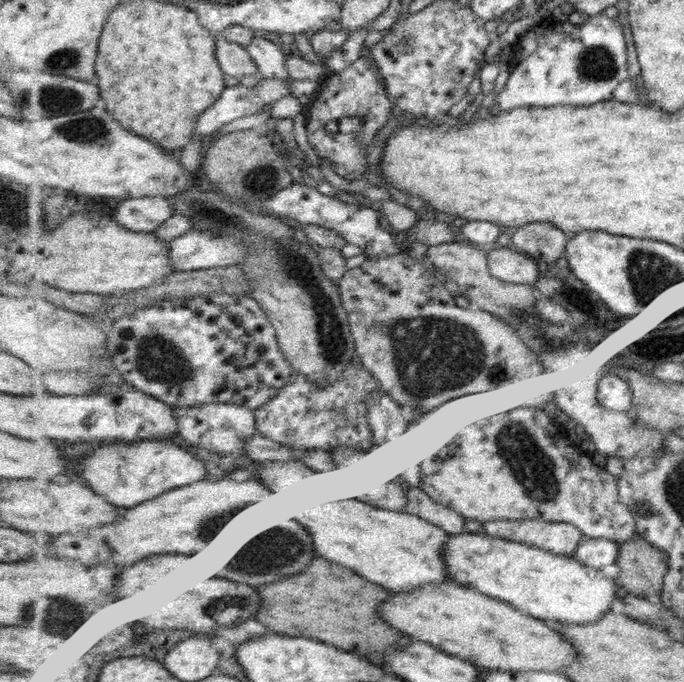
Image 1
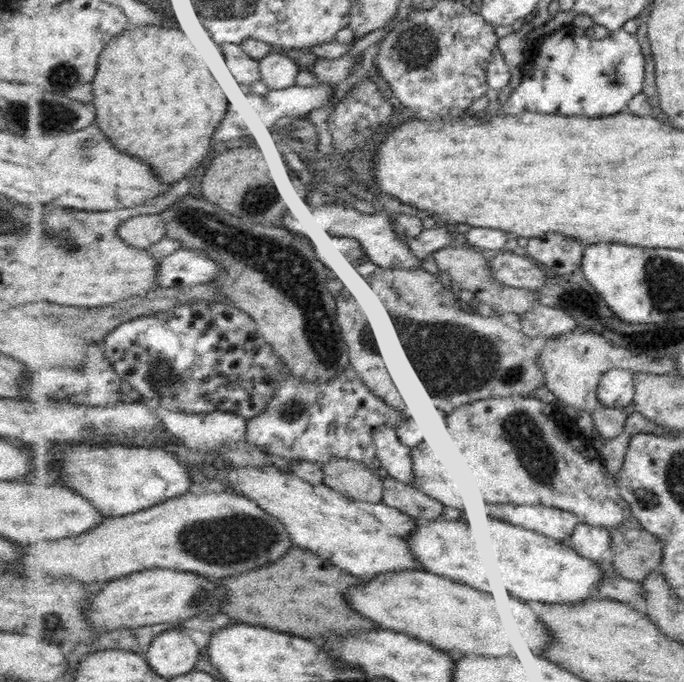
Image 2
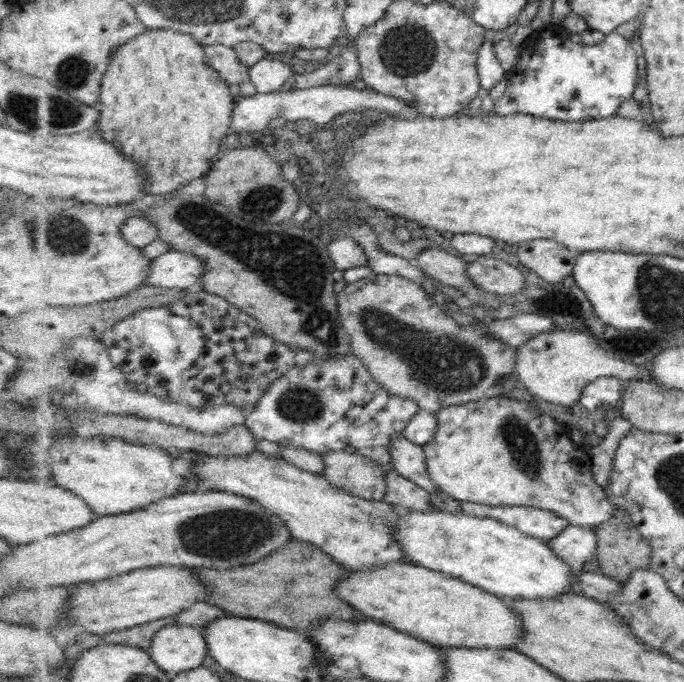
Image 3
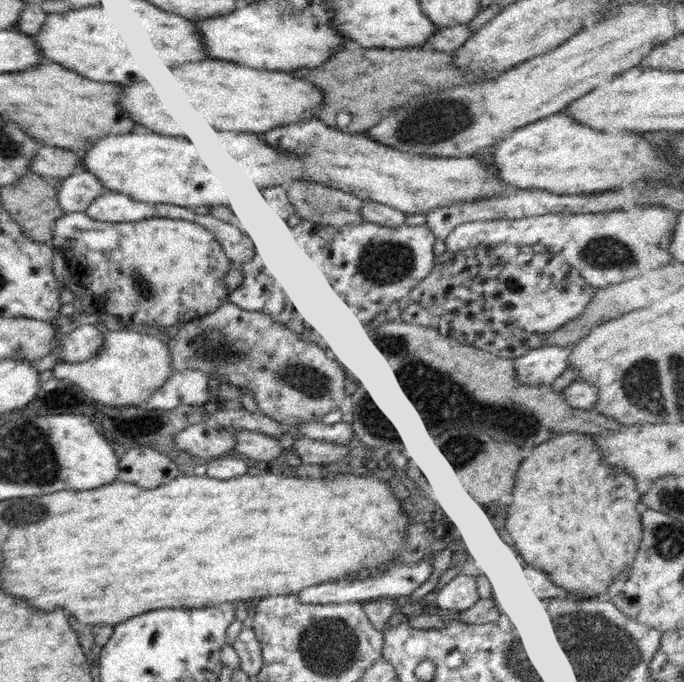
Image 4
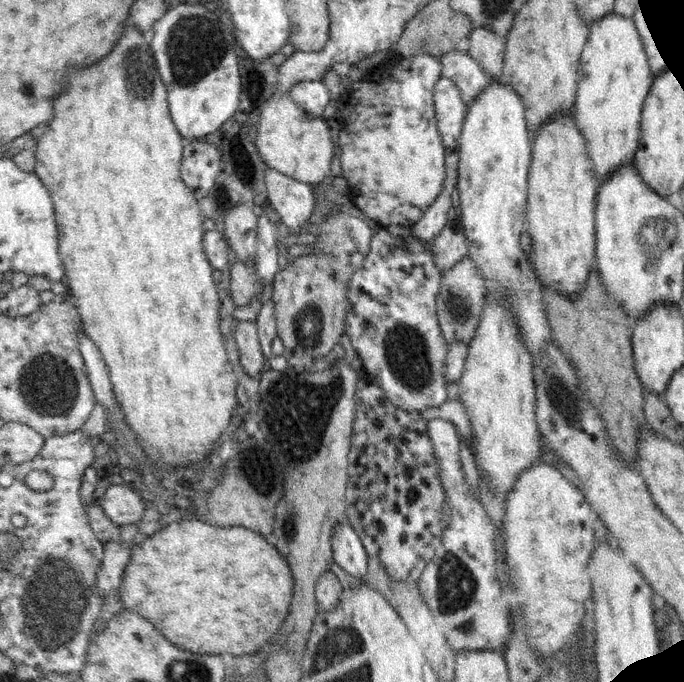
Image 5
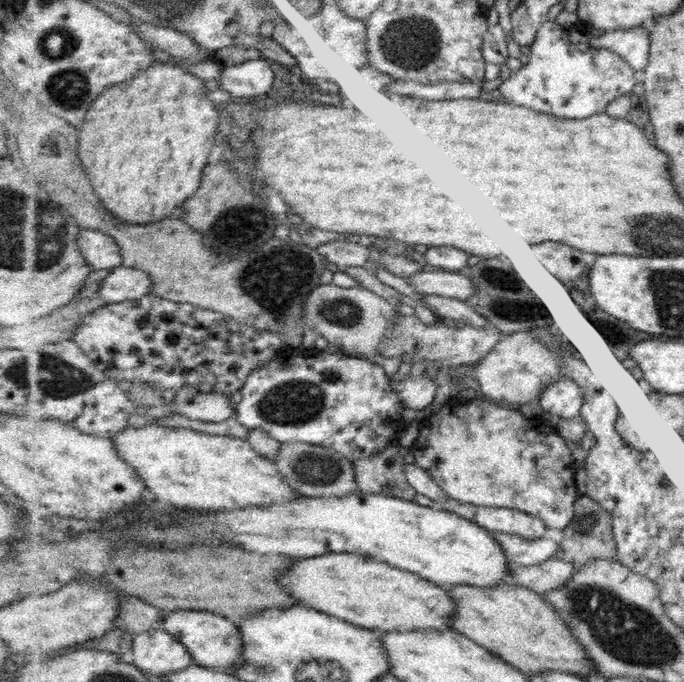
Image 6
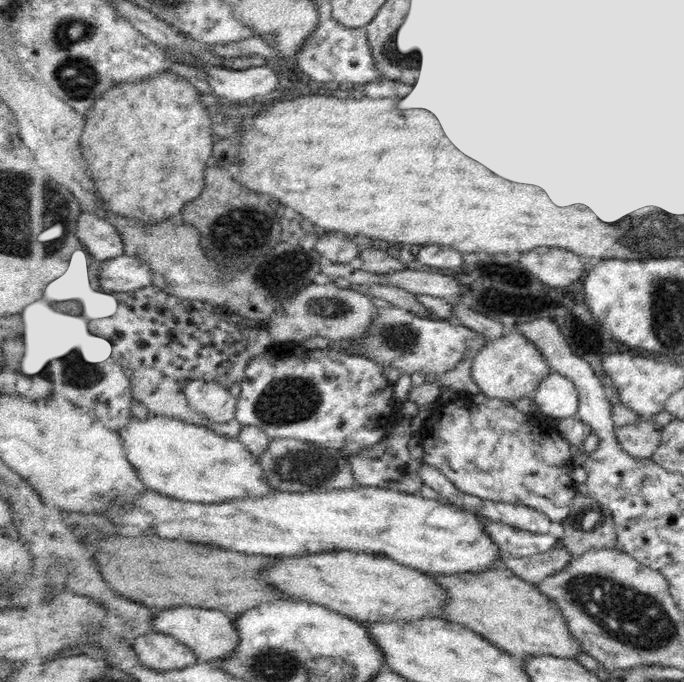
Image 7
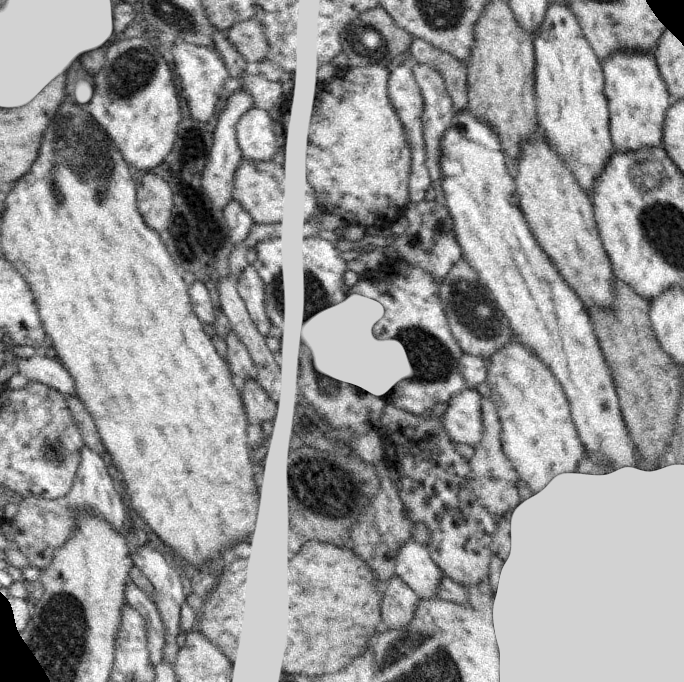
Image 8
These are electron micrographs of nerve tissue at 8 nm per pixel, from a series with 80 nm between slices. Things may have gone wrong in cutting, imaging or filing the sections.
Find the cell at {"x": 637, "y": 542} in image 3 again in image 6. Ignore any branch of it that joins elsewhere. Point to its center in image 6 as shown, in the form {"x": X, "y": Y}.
{"x": 591, "y": 536}

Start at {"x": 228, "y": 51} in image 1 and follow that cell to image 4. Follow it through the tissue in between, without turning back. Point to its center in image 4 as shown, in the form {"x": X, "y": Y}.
{"x": 536, "y": 584}

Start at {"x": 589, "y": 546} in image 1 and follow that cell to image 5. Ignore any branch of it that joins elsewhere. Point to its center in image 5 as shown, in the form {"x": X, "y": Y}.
{"x": 462, "y": 69}

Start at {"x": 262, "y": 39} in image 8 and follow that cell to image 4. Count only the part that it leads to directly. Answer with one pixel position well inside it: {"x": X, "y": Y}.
{"x": 6, "y": 338}

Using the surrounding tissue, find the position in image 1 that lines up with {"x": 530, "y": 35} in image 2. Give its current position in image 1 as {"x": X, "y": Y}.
{"x": 516, "y": 27}

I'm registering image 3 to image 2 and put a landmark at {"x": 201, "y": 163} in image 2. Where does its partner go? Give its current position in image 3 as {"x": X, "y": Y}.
{"x": 207, "y": 160}

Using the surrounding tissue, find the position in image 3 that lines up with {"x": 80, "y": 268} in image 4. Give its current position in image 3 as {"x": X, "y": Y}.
{"x": 581, "y": 468}

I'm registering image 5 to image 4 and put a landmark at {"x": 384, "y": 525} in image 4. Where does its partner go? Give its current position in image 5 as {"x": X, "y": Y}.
{"x": 181, "y": 421}

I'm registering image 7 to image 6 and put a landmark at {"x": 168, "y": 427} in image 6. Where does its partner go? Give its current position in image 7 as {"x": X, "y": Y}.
{"x": 177, "y": 425}

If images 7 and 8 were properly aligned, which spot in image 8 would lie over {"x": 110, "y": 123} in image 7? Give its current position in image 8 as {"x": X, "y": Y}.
{"x": 306, "y": 653}

